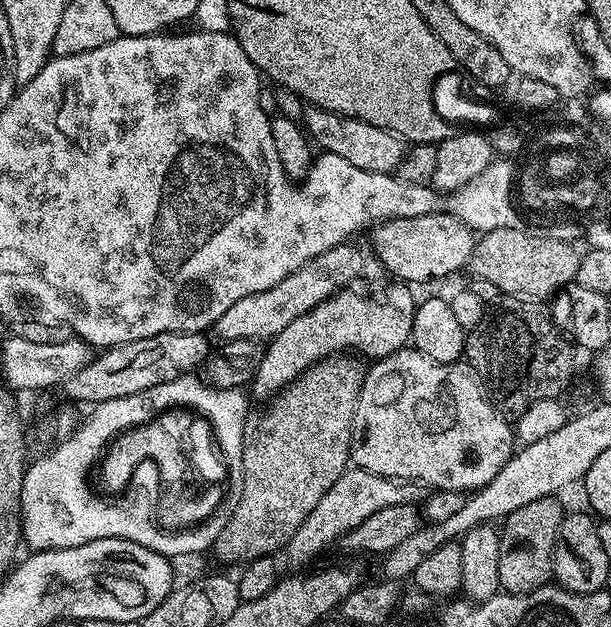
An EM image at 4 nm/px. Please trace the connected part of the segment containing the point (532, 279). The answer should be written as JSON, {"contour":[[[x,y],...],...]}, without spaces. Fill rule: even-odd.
{"contour":[[[496,228],[481,234],[471,251],[466,271],[474,279],[489,280],[508,297],[542,301],[560,287],[571,284],[577,273],[580,262],[576,247],[567,241],[541,239],[538,236],[526,235],[525,232],[509,228]]]}

